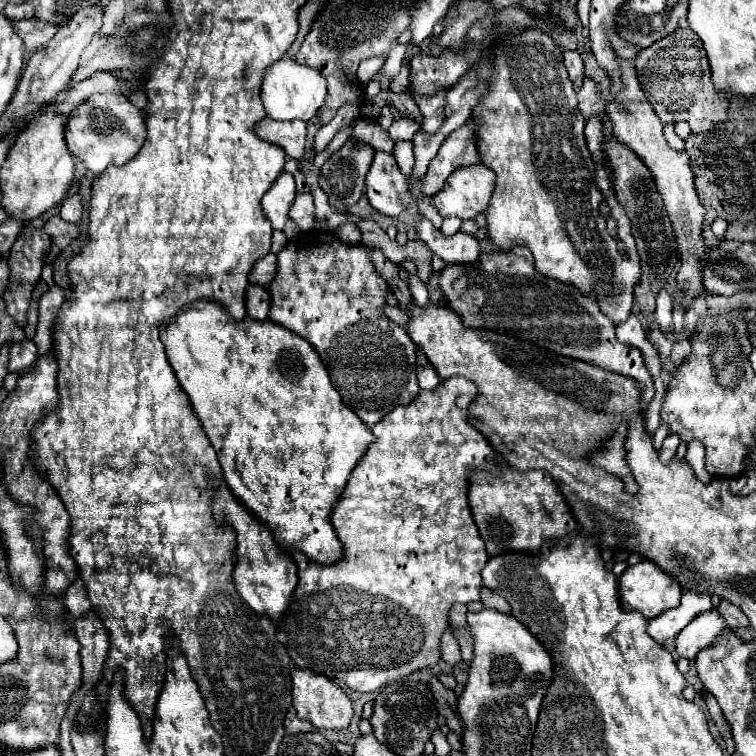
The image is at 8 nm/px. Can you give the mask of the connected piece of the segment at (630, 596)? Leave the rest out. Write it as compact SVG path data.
M641 561L619 577L619 601L625 611L641 611L645 619L679 605L681 587L649 561Z

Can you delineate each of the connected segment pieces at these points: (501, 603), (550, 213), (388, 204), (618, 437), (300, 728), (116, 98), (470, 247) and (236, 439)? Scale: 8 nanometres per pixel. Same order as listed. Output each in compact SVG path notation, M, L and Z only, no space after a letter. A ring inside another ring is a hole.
M489 587L481 589L481 601L483 601L485 607L497 609L499 613L511 613L511 605L497 591L491 591Z
M529 29L529 33L513 37L507 45L501 43L497 47L497 57L481 61L479 67L481 77L491 81L491 89L471 113L479 123L477 145L481 151L481 163L497 173L497 187L485 211L489 237L499 247L503 247L503 251L515 245L529 247L539 273L579 285L583 293L597 293L601 311L613 319L615 325L625 321L631 313L633 285L639 281L641 265L623 207L617 201L609 201L611 217L617 219L617 237L623 241L627 257L619 255L617 243L607 233L607 223L599 215L599 203L603 197L595 187L595 165L591 161L591 153L585 145L583 135L585 119L577 111L577 97L571 83L585 75L583 59L575 51L565 51L561 55L561 49L547 33L541 29Z
M375 151L365 179L365 195L379 213L393 219L397 219L411 205L413 195L409 179L399 173L391 153Z
M621 425L615 433L615 439L611 439L599 453L593 453L591 455L591 461L603 469L607 469L609 473L615 473L619 475L623 481L625 481L625 489L629 489L631 493L637 491L637 485L627 469L627 463L625 463L625 449L623 449L623 439L625 439L625 425Z
M289 707L287 715L285 715L285 731L287 733L303 733L303 731L313 731L315 727L309 723L309 721L303 721L297 717L295 709Z
M97 93L85 99L77 109L73 109L67 121L65 141L69 151L77 159L81 159L87 169L91 169L95 175L101 175L109 165L125 165L143 145L145 133L147 129L143 113L125 95Z
M425 217L417 223L417 237L429 245L445 263L471 263L479 257L479 239L475 235L457 231L455 235L443 235L431 221L425 225Z
M213 301L191 303L185 311L167 319L161 325L159 339L165 345L181 391L189 397L191 409L217 451L225 483L235 499L271 529L281 551L301 551L319 565L339 563L343 543L335 533L331 513L345 491L349 475L375 441L375 435L341 401L315 349L303 337L271 319L255 321L245 317L243 321L233 321L227 311ZM297 367L301 367L301 373L295 375ZM227 419L237 423L227 425Z

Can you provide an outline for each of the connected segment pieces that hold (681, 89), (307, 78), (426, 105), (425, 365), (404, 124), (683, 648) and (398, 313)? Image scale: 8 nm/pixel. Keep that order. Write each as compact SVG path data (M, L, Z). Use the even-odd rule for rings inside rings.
M677 29L655 45L643 49L635 59L635 69L647 101L663 123L673 123L675 119L687 121L697 135L715 129L727 119L729 97L727 93L717 93L713 89L703 43L699 43L699 37L691 29ZM685 77L689 77L689 85L685 85Z
M279 59L275 65L271 65L265 73L265 81L261 85L261 101L265 107L265 113L271 119L281 119L281 121L309 121L311 117L317 115L319 107L325 101L325 79L319 71L301 65L293 59Z
M441 89L433 95L421 95L421 93L415 93L413 99L417 103L417 107L421 109L423 117L425 117L425 123L427 123L427 133L437 133L445 121L445 97L447 97L447 91L449 89Z
M417 349L417 379L419 379L419 387L421 389L435 389L439 385L439 375L433 369L433 365L429 363L427 355L423 353L423 349Z
M399 119L393 121L393 125L389 127L389 135L391 139L413 139L413 135L419 131L419 125L409 121L409 119Z
M713 607L709 611L699 613L677 637L675 647L677 653L685 659L695 659L695 655L707 647L713 645L715 637L719 637L725 631L727 623L721 617L721 613Z
M385 304L383 306L383 312L385 313L385 316L391 319L391 321L397 323L398 325L406 329L409 318L407 314L403 310L400 309L400 307L398 306L393 307L388 304Z

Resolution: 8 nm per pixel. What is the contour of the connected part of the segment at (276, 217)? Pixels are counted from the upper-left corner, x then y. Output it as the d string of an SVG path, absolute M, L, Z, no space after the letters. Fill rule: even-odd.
M283 171L261 201L263 215L269 219L273 229L281 231L285 227L285 223L289 221L289 207L291 207L291 201L295 199L295 195L297 195L297 191L295 191L293 175Z

